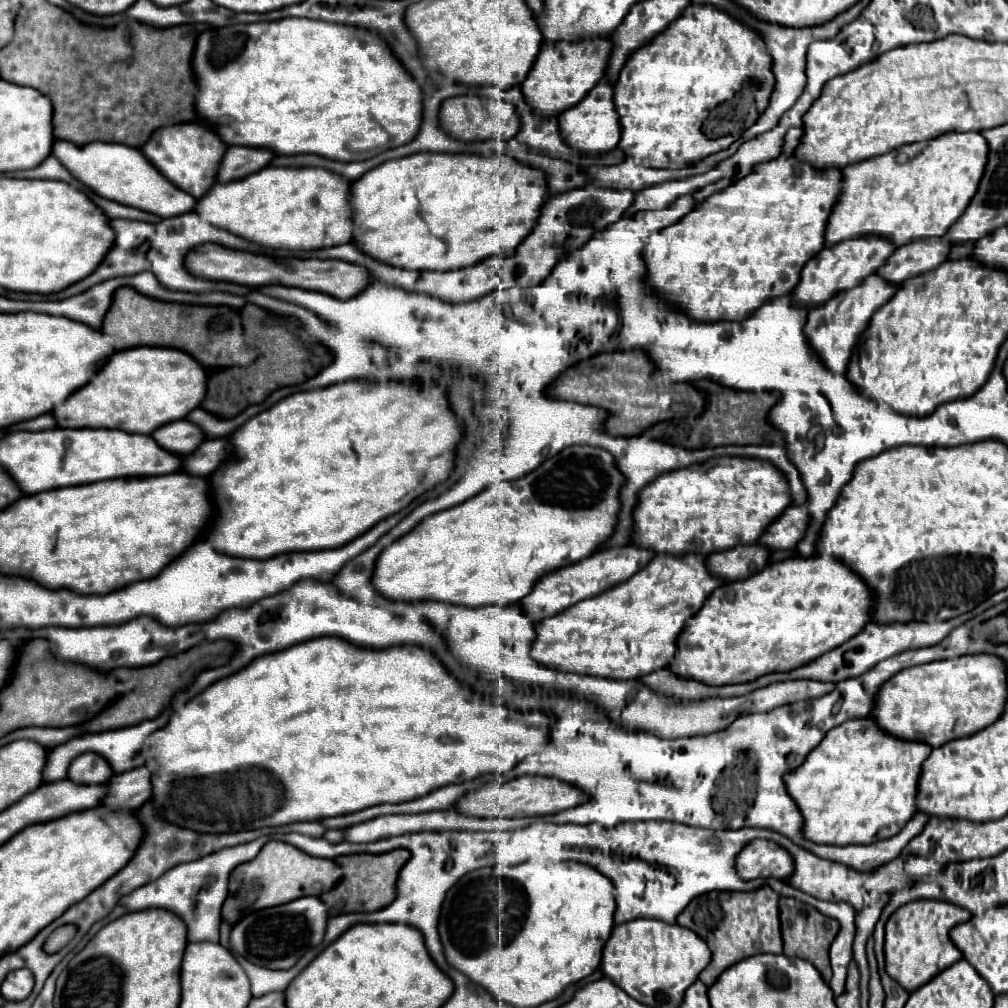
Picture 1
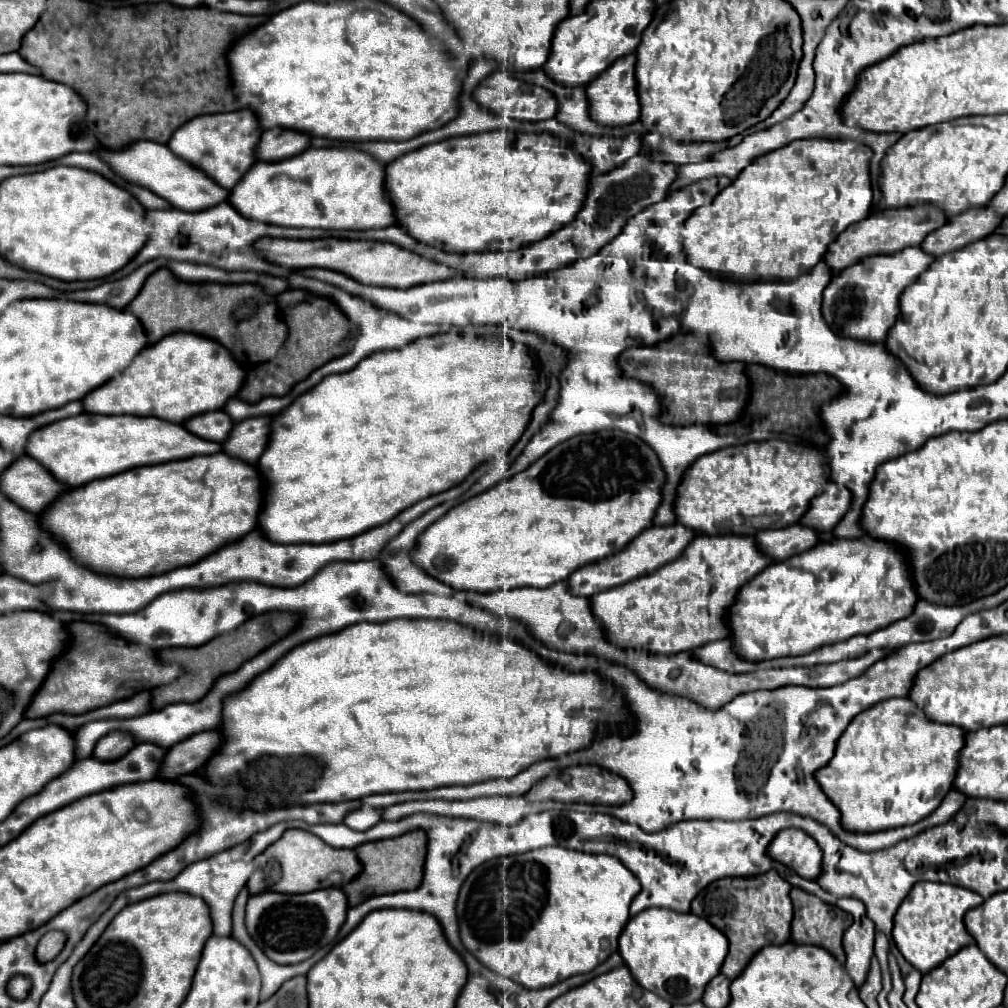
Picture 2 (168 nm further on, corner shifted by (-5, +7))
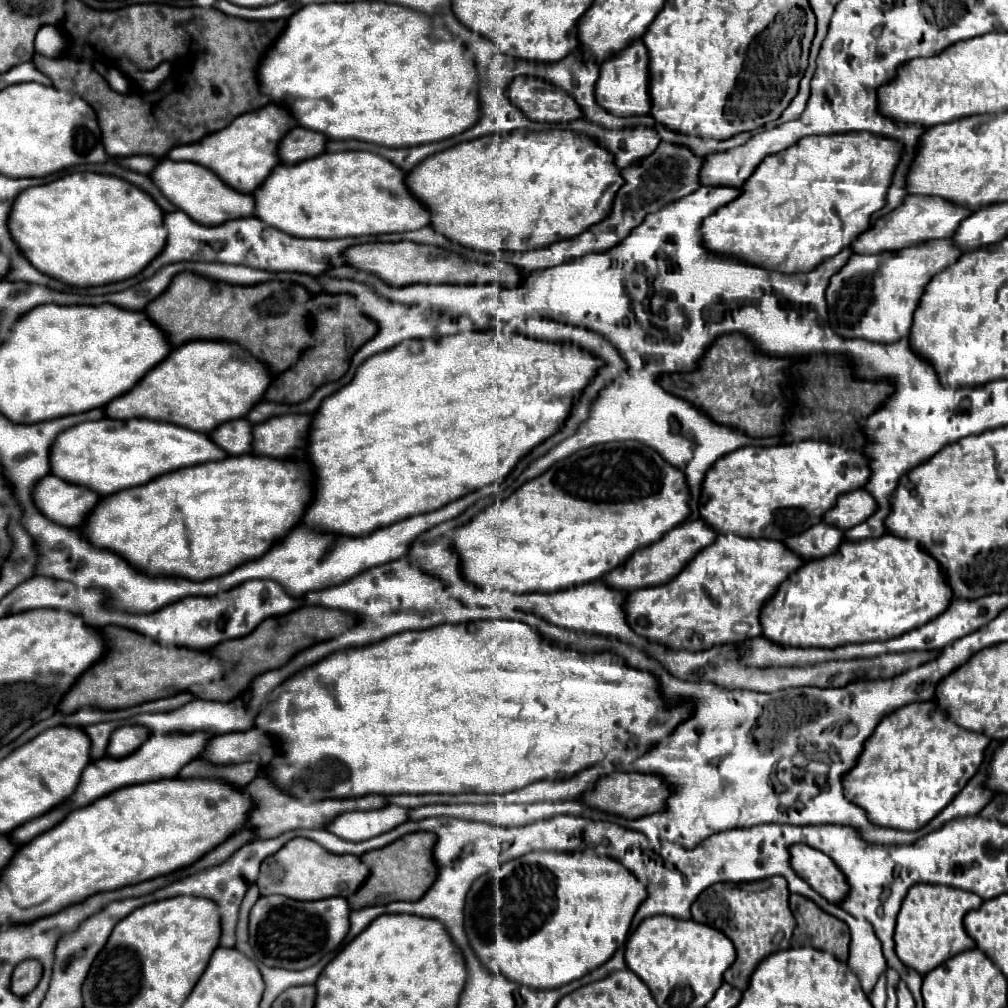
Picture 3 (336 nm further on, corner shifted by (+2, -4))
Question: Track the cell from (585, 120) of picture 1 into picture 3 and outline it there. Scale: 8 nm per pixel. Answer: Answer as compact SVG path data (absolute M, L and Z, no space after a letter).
M637 40L615 58L601 64L599 80L595 82L595 100L597 104L613 116L643 116L649 112L649 96L647 96L647 48Z

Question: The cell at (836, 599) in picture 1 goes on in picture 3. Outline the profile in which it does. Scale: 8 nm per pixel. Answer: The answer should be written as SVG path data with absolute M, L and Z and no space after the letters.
M881 536L863 542L843 542L837 552L819 560L809 560L803 568L789 574L789 578L777 588L761 608L759 624L761 636L783 648L839 648L845 644L863 644L875 640L889 640L923 626L949 606L951 594L943 576L939 576L939 564L931 560L913 540L899 540L895 536Z

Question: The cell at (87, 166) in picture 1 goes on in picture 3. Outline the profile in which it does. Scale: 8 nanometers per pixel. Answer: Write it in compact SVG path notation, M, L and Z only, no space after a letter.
M163 158L153 172L149 172L151 182L163 192L163 196L175 204L179 210L183 210L191 220L215 226L223 224L223 220L233 220L235 216L251 216L251 194L239 194L225 186L211 170L193 164L193 162L173 162L169 158Z

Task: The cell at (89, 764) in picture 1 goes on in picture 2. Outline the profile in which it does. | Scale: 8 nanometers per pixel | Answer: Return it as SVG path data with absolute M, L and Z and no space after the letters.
M108 733L98 741L94 757L102 761L114 761L124 757L132 747L134 747L134 737L130 737L130 733Z

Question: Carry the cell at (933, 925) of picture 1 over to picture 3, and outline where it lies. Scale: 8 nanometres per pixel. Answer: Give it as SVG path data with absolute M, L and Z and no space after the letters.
M917 884L913 886L905 902L901 906L901 912L897 916L897 928L895 928L895 952L899 960L915 968L921 976L937 968L943 960L975 948L975 942L967 936L963 918L969 910L977 910L981 906L981 898L957 888L947 888L947 886L927 886L927 884Z

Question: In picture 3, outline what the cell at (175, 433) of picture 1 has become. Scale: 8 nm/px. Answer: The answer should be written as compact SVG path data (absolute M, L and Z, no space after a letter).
M239 418L239 420L223 422L219 428L209 432L209 438L219 448L223 448L229 456L239 456L251 452L251 428L253 426L247 424L247 420Z

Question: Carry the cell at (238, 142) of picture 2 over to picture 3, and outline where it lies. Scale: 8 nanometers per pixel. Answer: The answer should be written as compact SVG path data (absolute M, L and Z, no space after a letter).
M269 104L265 108L259 108L255 112L247 112L237 116L227 128L207 134L203 140L193 144L175 146L167 156L171 160L185 160L185 162L197 162L209 168L211 172L219 174L227 186L241 194L251 194L251 188L257 188L263 182L263 176L271 172L273 166L279 164L277 156L277 142L293 128L291 114L283 110L281 106Z

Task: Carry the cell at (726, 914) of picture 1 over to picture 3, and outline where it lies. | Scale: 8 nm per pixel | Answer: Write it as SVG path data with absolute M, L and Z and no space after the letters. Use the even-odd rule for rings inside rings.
M773 876L769 880L777 880L777 886L771 886L761 892L749 892L733 884L715 884L705 892L701 892L691 906L691 918L695 922L713 926L733 942L737 950L737 958L731 964L731 968L723 974L723 978L727 984L731 984L737 990L747 988L749 976L753 974L759 960L789 948L789 938L795 926L795 918L791 916L791 910L789 910L787 882L781 876ZM745 894L755 894L755 896L745 896Z

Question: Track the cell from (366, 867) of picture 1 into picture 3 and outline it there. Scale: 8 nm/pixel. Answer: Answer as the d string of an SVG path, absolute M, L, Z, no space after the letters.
M415 832L391 842L381 850L371 850L363 854L361 860L363 864L369 866L371 872L369 878L363 882L363 886L351 898L347 898L351 910L389 904L397 900L419 900L433 884L437 874L433 864L433 844L435 844L435 836L431 832Z

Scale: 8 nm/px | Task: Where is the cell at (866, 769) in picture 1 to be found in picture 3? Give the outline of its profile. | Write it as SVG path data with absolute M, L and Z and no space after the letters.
M933 700L901 706L899 710L881 718L873 734L865 740L857 764L843 774L843 796L851 804L863 808L867 820L879 828L893 828L905 832L919 830L929 820L933 820L957 796L957 792L977 774L979 764L983 762L983 752L989 742L991 740L985 734L975 734L949 722Z

